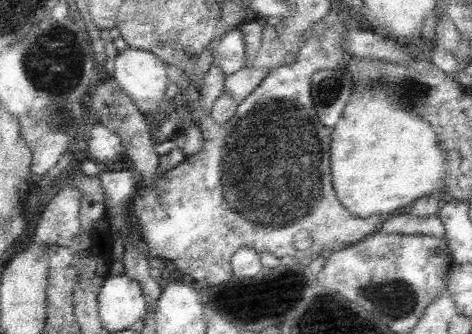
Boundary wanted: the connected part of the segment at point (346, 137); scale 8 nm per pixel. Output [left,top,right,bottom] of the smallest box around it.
[331,88,446,218]

